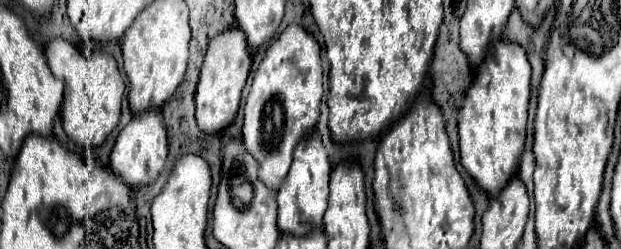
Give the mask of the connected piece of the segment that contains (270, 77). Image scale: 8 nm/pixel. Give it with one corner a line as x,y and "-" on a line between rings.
290,25
260,63
244,107
244,143
260,165
260,179
278,189
292,165
296,143
316,127
322,101
322,61
318,41
298,25

